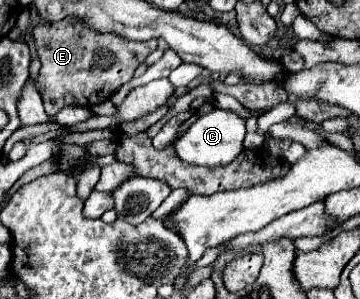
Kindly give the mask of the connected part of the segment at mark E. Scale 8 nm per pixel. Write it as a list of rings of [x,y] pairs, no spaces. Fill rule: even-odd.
[[[68,17],[58,23],[38,25],[34,31],[34,41],[38,57],[42,61],[40,77],[36,83],[44,87],[42,99],[48,115],[56,115],[68,105],[90,107],[108,99],[118,87],[128,83],[136,67],[158,47],[156,41],[128,41],[116,35],[102,35],[74,17]]]

